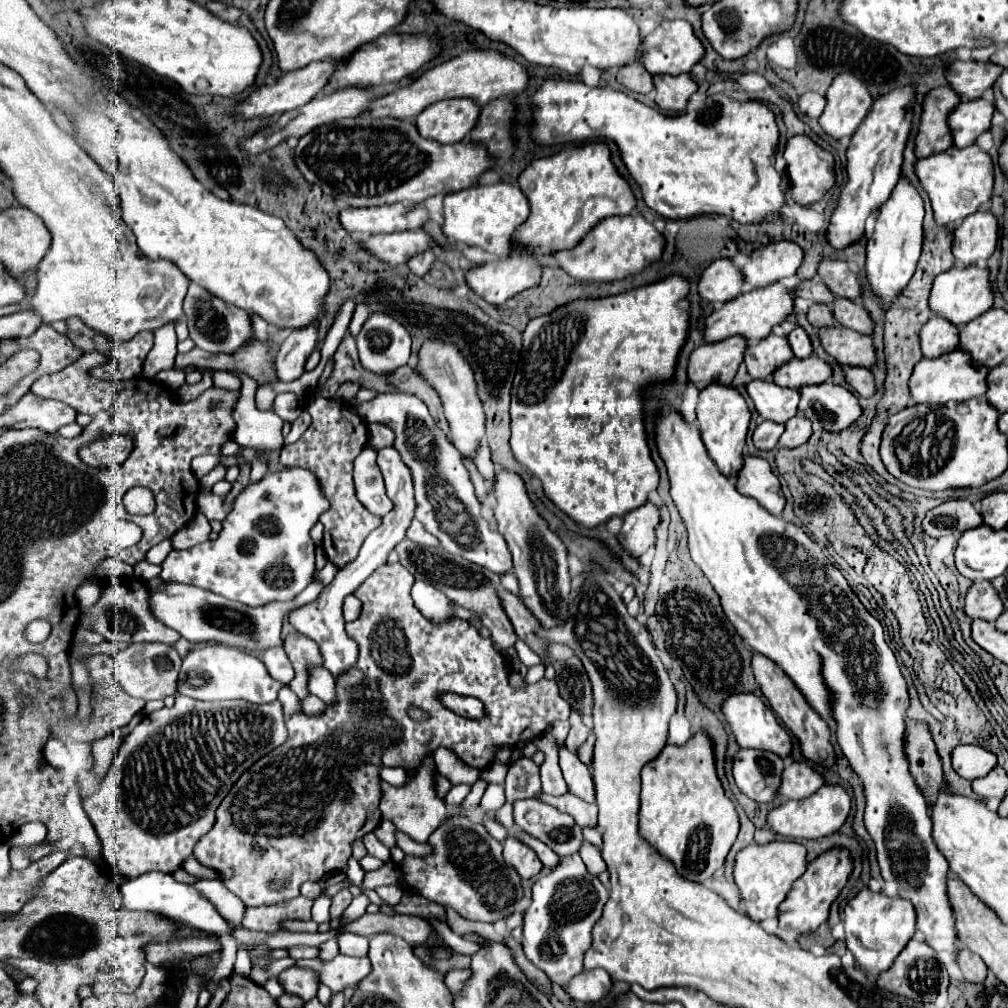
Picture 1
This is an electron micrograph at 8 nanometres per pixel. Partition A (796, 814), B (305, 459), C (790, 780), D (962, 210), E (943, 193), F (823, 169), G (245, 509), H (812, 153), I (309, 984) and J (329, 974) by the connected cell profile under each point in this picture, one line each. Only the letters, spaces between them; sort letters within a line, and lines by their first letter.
A
B
C
D E
F H
G
I
J

